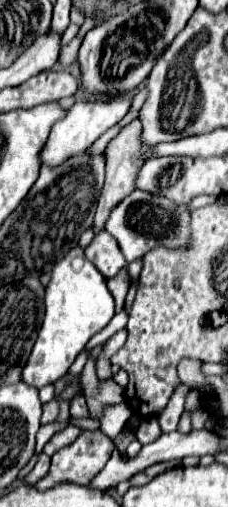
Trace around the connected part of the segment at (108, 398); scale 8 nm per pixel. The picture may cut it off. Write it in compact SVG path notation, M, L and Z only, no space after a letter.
M91 356L81 372L83 394L86 398L90 418L98 420L103 413L103 406L119 404L125 400L123 388L115 380L99 380L95 374L95 358Z

